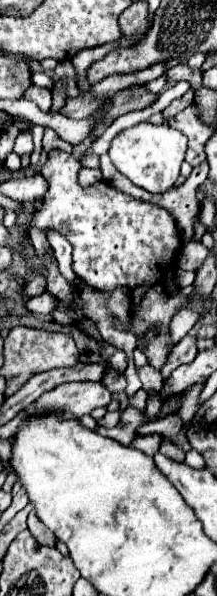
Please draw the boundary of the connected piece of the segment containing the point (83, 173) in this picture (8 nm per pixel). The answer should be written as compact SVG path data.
M82 167L80 171L78 171L78 183L80 183L82 187L90 187L90 185L94 185L94 183L98 183L98 181L102 181L100 169Z

